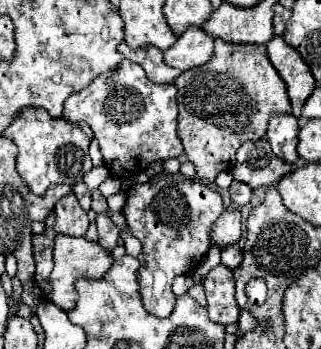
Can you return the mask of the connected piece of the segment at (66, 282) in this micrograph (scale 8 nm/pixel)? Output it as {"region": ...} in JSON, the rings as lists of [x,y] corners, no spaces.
{"region":[[[57,235],[55,237],[53,259],[55,259],[55,269],[49,275],[49,283],[51,283],[49,285],[51,287],[49,301],[55,303],[63,311],[71,311],[75,307],[75,281],[79,277],[101,279],[103,273],[107,273],[107,269],[113,263],[111,253],[103,251],[103,247],[99,243],[91,243],[85,237],[67,237],[67,235]]]}

